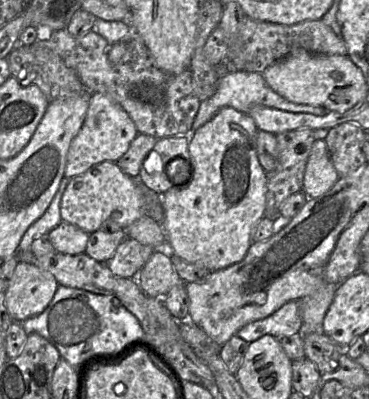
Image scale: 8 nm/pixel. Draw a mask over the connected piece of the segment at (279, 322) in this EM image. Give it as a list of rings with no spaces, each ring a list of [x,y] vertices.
[[[290,301],[270,316],[245,325],[236,335],[251,343],[264,335],[282,338],[297,334],[301,326],[298,301]]]

